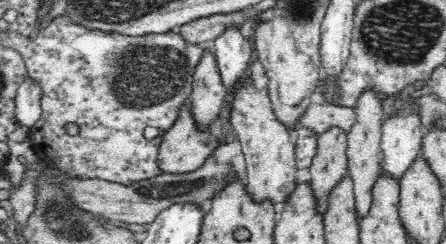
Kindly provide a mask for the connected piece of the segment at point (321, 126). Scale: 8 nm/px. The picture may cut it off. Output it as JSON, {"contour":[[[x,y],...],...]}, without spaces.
{"contour":[[[315,103],[309,108],[303,122],[305,122],[303,126],[316,131],[316,134],[338,128],[348,135],[352,132],[354,124],[358,122],[358,118],[355,107],[328,107]]]}

